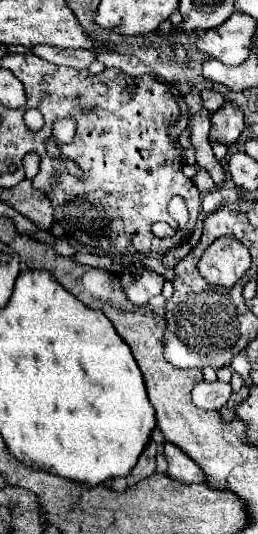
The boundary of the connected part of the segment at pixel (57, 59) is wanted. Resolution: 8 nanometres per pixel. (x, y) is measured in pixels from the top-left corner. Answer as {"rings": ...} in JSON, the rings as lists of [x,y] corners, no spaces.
{"rings":[[[36,44],[30,48],[30,52],[56,66],[68,66],[68,68],[78,68],[78,70],[90,66],[90,50],[62,50],[62,48]]]}

